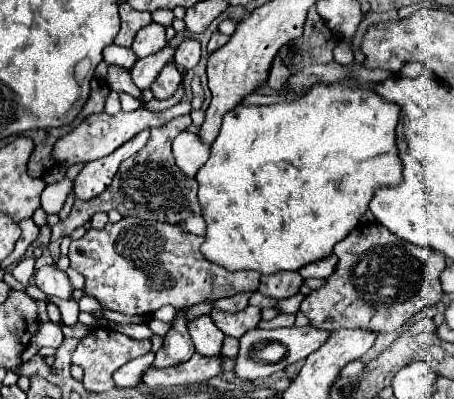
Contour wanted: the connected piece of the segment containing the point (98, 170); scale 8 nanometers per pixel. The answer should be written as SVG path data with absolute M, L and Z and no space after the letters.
M145 129L137 137L129 139L125 145L115 149L109 157L85 163L85 167L81 169L81 173L75 179L75 187L73 187L75 199L89 201L89 199L97 197L99 193L103 193L103 189L107 189L111 185L111 179L117 173L121 161L125 161L127 157L133 157L133 153L137 153L137 149L141 149L141 145L145 145L147 137L149 137L149 129Z

